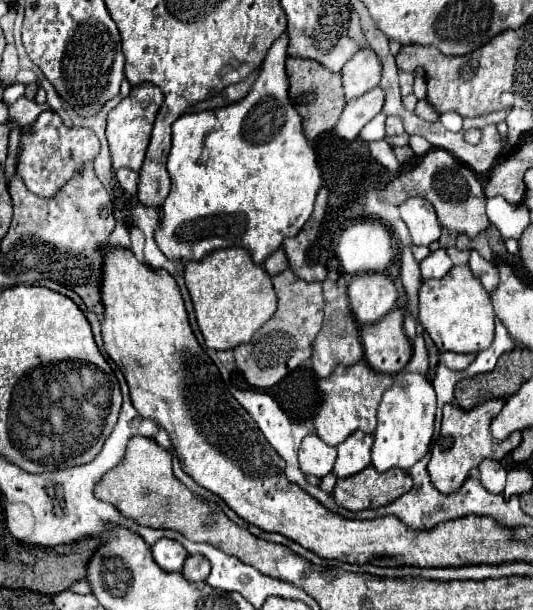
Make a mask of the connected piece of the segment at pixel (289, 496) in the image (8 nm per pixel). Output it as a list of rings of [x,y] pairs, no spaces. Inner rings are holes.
[[[108,248],[106,254],[104,254],[104,278],[102,278],[102,302],[104,302],[104,308],[106,308],[106,314],[104,314],[104,322],[102,322],[102,338],[104,338],[104,348],[108,352],[108,356],[116,362],[116,366],[122,370],[126,382],[128,382],[128,388],[130,388],[130,396],[132,396],[132,404],[134,408],[138,408],[138,412],[146,418],[152,418],[156,420],[156,424],[160,424],[170,440],[172,440],[172,446],[176,450],[176,456],[182,464],[182,470],[200,486],[204,486],[206,490],[214,492],[216,496],[220,496],[240,518],[244,518],[246,522],[258,526],[260,530],[268,530],[268,532],[278,532],[298,544],[302,544],[306,550],[312,550],[316,552],[318,556],[322,558],[328,558],[328,560],[340,560],[340,562],[348,562],[348,564],[374,564],[374,566],[428,566],[428,568],[448,568],[448,566],[466,566],[466,564],[506,564],[506,560],[516,560],[516,540],[508,540],[506,538],[506,532],[512,532],[512,528],[506,528],[502,524],[498,524],[494,518],[490,516],[464,516],[464,518],[456,518],[456,520],[450,520],[450,522],[442,522],[442,524],[436,524],[432,530],[426,530],[426,532],[414,532],[412,528],[406,528],[396,516],[382,516],[382,518],[374,518],[374,520],[346,520],[342,518],[340,514],[334,514],[332,510],[328,510],[326,506],[322,506],[316,498],[312,498],[310,494],[306,494],[300,486],[296,486],[294,482],[286,480],[284,476],[284,460],[278,456],[278,452],[274,452],[274,448],[264,440],[260,428],[254,424],[254,420],[250,418],[250,414],[234,400],[234,396],[226,390],[224,382],[222,382],[222,376],[216,368],[216,364],[210,360],[210,356],[202,350],[202,346],[198,344],[192,328],[190,328],[190,322],[188,322],[188,314],[186,314],[186,306],[184,306],[184,300],[182,300],[182,292],[178,288],[178,284],[172,280],[172,276],[164,270],[154,270],[146,264],[142,264],[140,260],[136,260],[136,256],[130,252],[130,250],[124,250],[124,248]]]

